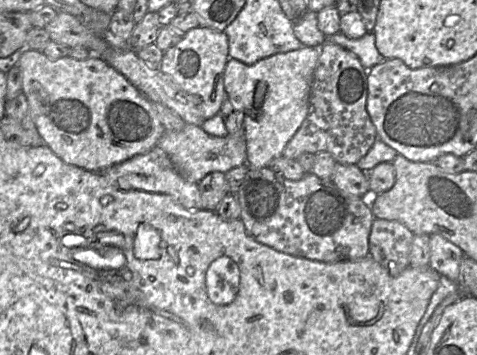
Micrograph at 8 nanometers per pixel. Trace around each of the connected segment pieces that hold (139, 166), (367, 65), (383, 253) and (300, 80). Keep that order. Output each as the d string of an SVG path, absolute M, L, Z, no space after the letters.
M157 145L148 152L135 155L124 162L112 165L99 172L104 173L121 190L140 190L167 194L172 196L187 210L202 209L197 183L185 180L174 167L167 153Z
M339 32L326 37L325 42L338 44L353 53L367 71L386 60L376 48L373 32L366 33L359 39L350 39Z
M374 218L368 239L369 256L391 276L398 276L410 266L414 236L399 221Z
M303 46L277 53L252 65L228 59L223 73L226 97L242 116L248 168L264 168L282 155L288 141L303 123L309 108L309 95L319 48Z

